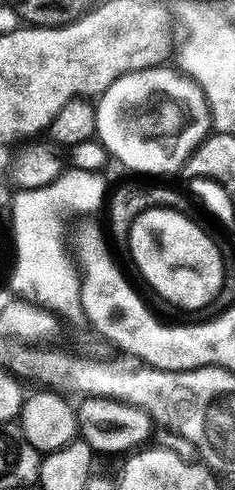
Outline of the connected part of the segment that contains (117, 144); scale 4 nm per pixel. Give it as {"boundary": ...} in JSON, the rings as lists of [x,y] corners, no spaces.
{"boundary":[[[148,68],[132,71],[128,74],[122,74],[119,78],[111,83],[110,87],[101,93],[96,101],[96,127],[94,128],[97,140],[102,142],[107,154],[111,158],[114,157],[126,169],[131,169],[131,174],[142,175],[138,173],[170,173],[179,168],[182,162],[189,156],[192,146],[200,141],[204,135],[202,130],[202,117],[198,113],[194,113],[190,117],[190,121],[186,121],[178,129],[178,134],[167,143],[166,146],[157,145],[154,142],[154,124],[157,123],[158,117],[154,113],[150,113],[147,117],[138,118],[138,100],[141,99],[142,93],[154,93],[158,89],[158,85],[162,89],[166,89],[166,93],[170,97],[179,97],[182,105],[186,109],[190,109],[194,105],[193,97],[196,97],[194,85],[190,79],[180,76],[173,68],[166,69],[162,73],[162,78],[158,81],[157,68]]]}

